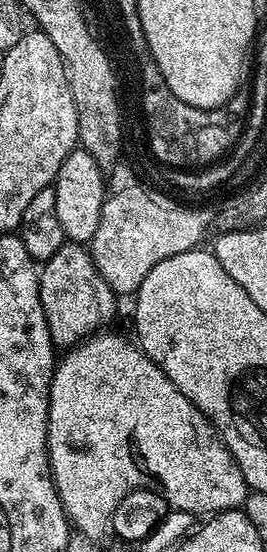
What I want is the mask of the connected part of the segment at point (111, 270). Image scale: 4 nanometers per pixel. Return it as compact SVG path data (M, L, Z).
M135 184L132 188L113 191L107 197L101 208L100 224L90 241L90 251L97 270L115 295L133 295L161 260L197 249L213 222L212 210L180 204Z

